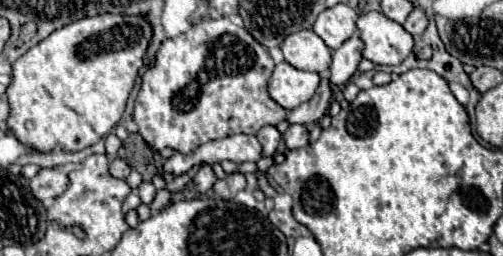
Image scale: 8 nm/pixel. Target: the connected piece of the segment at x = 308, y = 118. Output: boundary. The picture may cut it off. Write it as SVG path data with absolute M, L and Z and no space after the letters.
M323 77L319 87L317 87L317 93L307 103L289 111L287 121L289 123L299 123L299 125L317 123L327 113L329 99L331 99L331 83L329 83L329 77Z

